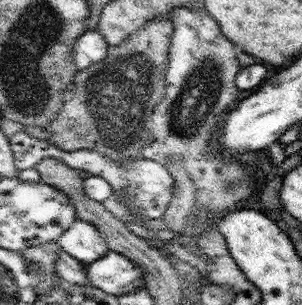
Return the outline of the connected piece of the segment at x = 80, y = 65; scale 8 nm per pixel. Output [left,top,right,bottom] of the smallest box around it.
[73,29,108,70]

